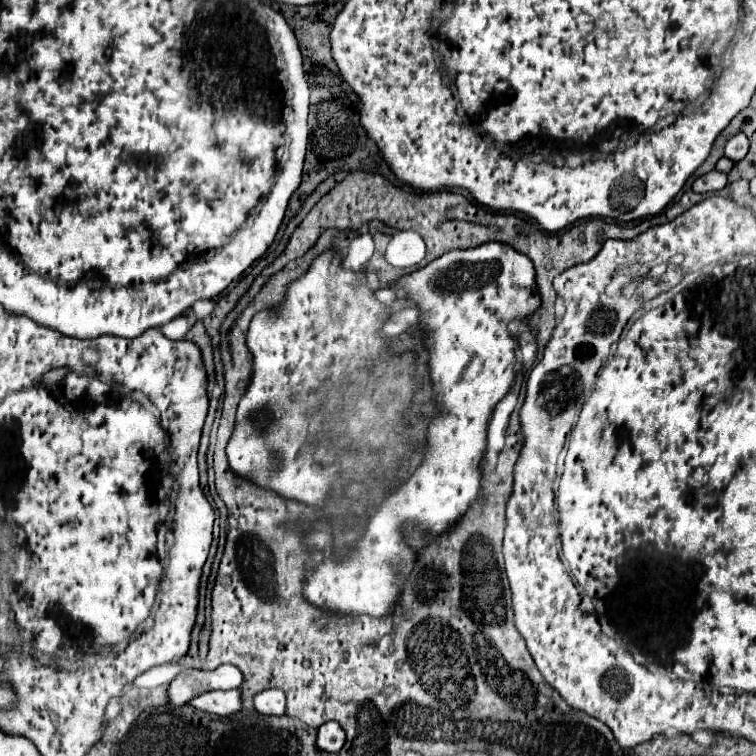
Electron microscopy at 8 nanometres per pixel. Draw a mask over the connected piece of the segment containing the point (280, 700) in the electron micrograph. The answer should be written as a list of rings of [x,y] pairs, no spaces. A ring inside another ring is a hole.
[[[265,690],[255,696],[255,710],[259,714],[273,714],[281,716],[285,714],[285,694],[281,690]]]

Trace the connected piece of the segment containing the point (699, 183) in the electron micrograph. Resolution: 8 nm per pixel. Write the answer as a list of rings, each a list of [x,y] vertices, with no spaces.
[[[713,170],[713,172],[701,176],[701,178],[697,178],[693,182],[693,192],[699,192],[699,194],[717,192],[717,190],[721,190],[725,186],[727,186],[727,174],[721,174],[721,172]]]

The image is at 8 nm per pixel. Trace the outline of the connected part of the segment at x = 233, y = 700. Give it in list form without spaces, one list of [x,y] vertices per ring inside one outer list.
[[[213,690],[205,692],[189,702],[197,710],[217,714],[217,716],[231,716],[243,708],[241,690]]]

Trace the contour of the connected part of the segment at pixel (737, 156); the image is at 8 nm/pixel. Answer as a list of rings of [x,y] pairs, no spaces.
[[[745,134],[733,136],[733,138],[727,142],[727,146],[725,146],[725,156],[727,156],[729,160],[733,160],[733,162],[739,162],[747,152],[749,152],[749,140],[747,140]]]

